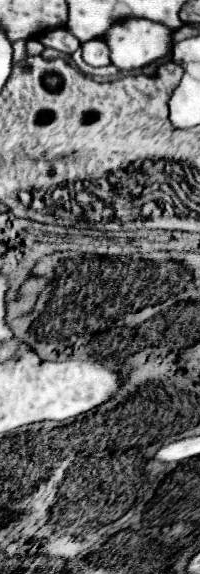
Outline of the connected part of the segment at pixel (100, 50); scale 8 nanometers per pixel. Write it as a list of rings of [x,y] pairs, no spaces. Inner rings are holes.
[[[101,38],[83,42],[81,50],[83,50],[83,60],[91,66],[109,66],[111,64],[111,60],[109,60],[111,50],[107,48],[107,42]]]

